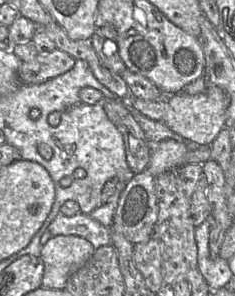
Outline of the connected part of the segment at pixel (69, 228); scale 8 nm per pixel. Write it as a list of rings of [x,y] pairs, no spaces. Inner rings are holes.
[[[79,212],[68,217],[59,213],[47,229],[53,237],[76,235],[88,240],[95,249],[111,244],[109,227],[103,226],[89,214]]]

